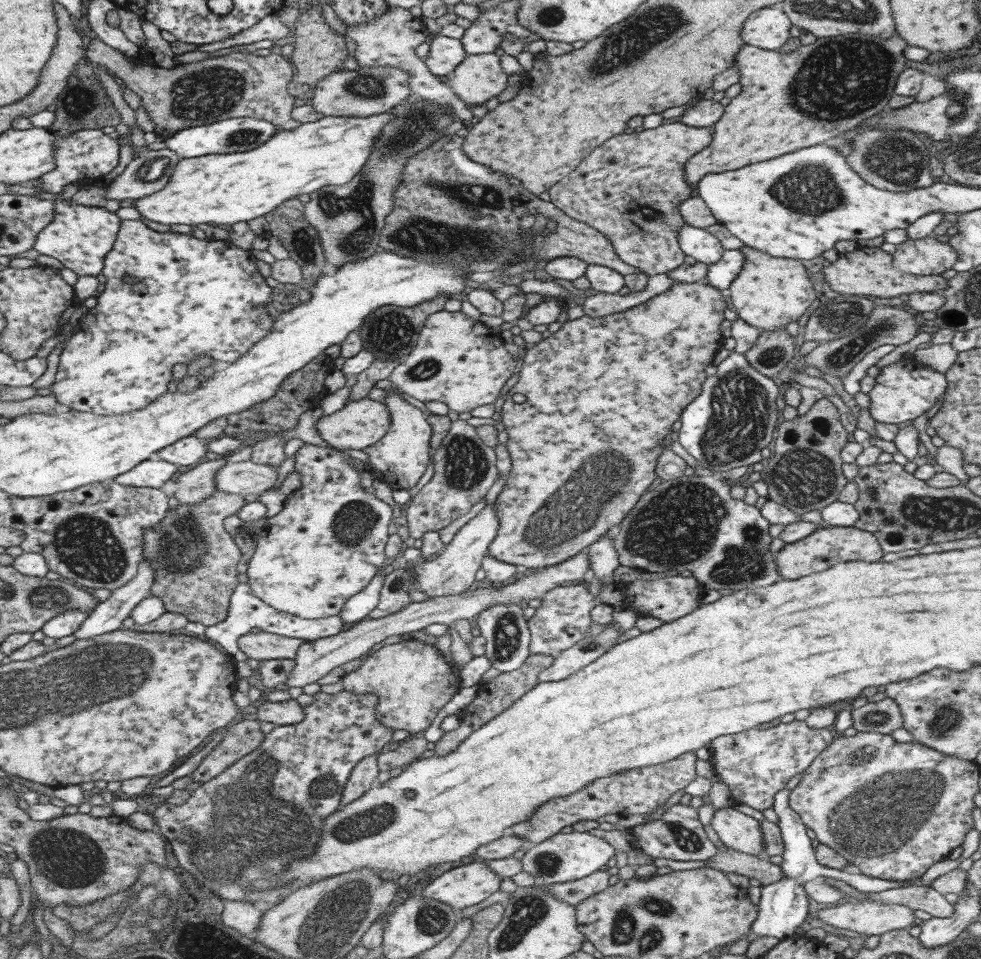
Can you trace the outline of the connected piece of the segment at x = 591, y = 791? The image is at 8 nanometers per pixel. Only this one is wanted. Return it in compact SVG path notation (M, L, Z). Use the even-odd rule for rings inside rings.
M694 751L685 752L673 760L654 764L653 766L642 766L632 768L623 772L616 772L611 776L596 778L581 790L552 798L544 802L530 817L529 820L518 822L504 831L505 835L517 835L524 840L520 850L529 848L554 834L559 833L561 828L569 826L579 820L600 821L604 814L616 814L618 817L629 814L648 814L656 810L657 806L665 803L671 794L681 790L696 777Z

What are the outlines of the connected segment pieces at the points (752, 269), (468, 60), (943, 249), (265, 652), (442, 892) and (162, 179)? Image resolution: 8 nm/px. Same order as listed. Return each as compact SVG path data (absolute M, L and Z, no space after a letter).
M745 245L738 249L744 261L726 290L728 306L741 320L758 328L759 332L783 329L787 324L795 322L816 296L805 273L807 263L775 258Z
M495 53L467 55L447 75L447 84L467 105L474 106L496 97L507 86L507 75L502 71L500 58Z
M930 234L917 240L906 240L895 245L893 268L907 275L939 275L952 268L957 253L948 242L940 242Z
M259 631L258 633L244 634L238 642L240 650L249 658L255 659L260 662L261 660L279 660L279 659L291 659L296 660L298 657L298 650L305 644L305 641L299 638L289 638L281 636L279 634L273 634L270 632Z
M485 861L472 862L424 881L421 897L438 901L460 912L497 892L501 881L501 877L485 867Z
M169 147L144 151L141 156L133 158L123 173L107 186L105 200L137 200L163 190L181 159L182 156Z

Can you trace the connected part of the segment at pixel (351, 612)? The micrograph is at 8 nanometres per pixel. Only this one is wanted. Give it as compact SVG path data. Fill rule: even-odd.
M386 571L379 572L367 587L363 588L359 594L353 596L345 604L344 610L341 612L346 624L345 628L352 627L354 624L361 622L361 620L367 618L369 612L376 608L382 580Z

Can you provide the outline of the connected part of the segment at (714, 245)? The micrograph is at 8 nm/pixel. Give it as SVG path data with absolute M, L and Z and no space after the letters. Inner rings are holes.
M684 224L677 233L678 247L684 256L691 256L696 262L713 264L721 258L723 248L719 241L703 228Z

